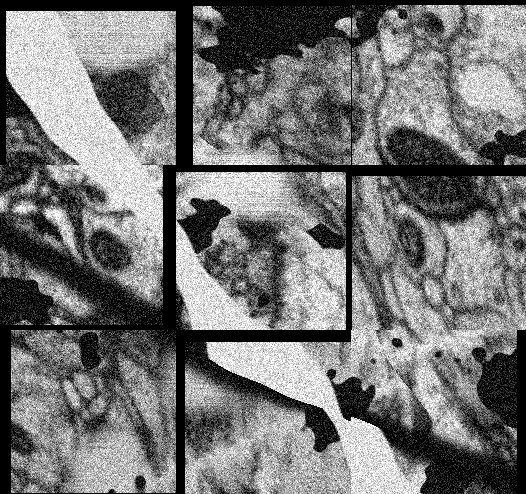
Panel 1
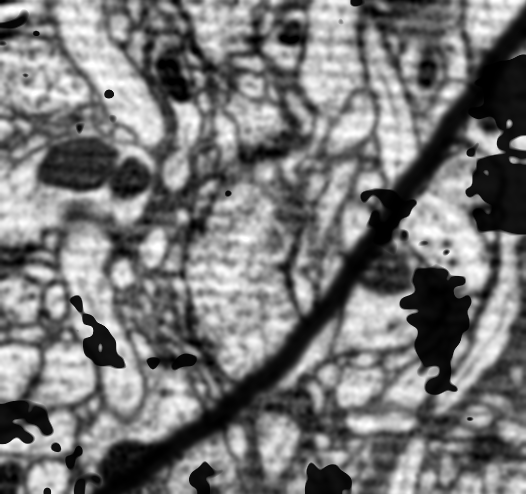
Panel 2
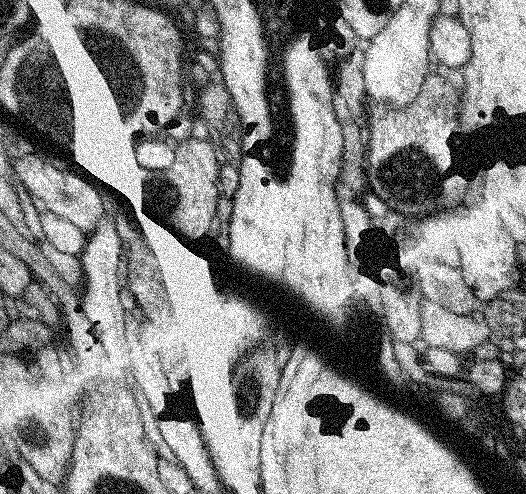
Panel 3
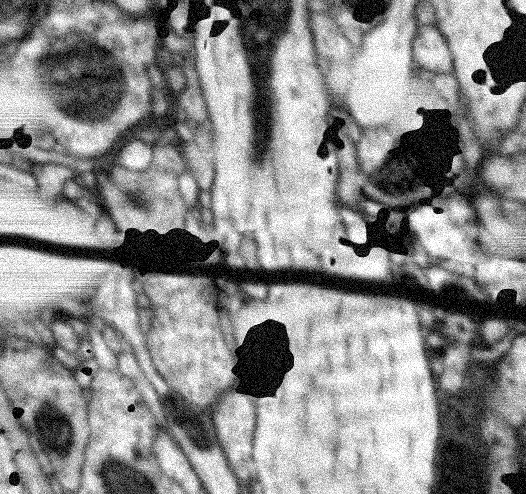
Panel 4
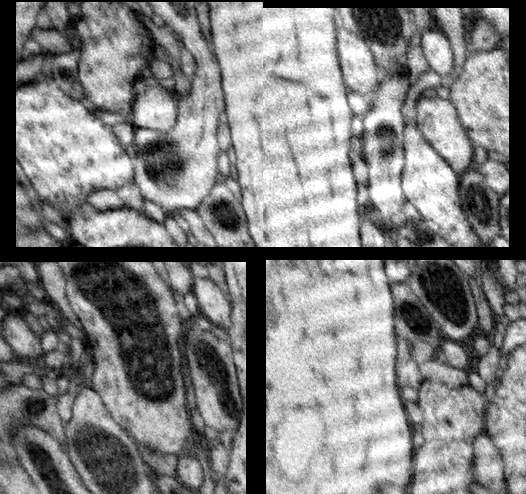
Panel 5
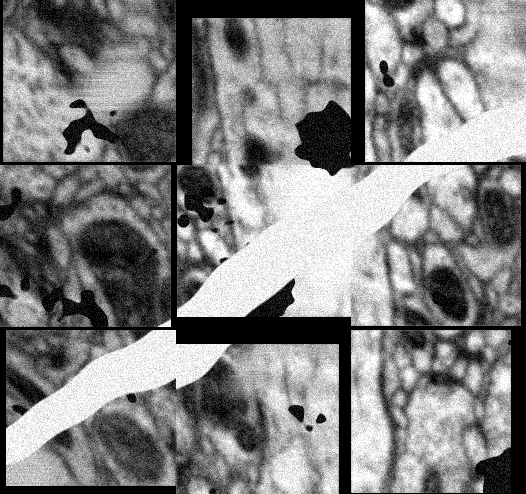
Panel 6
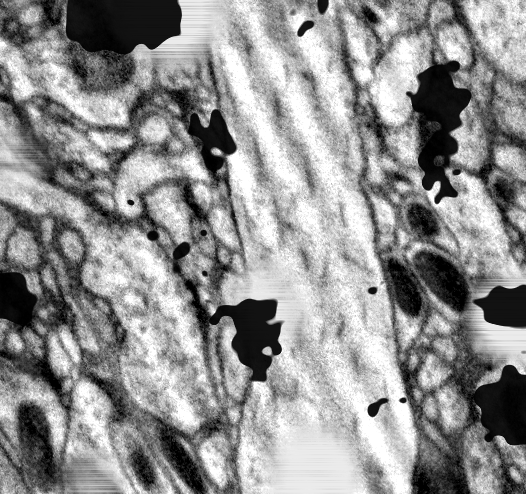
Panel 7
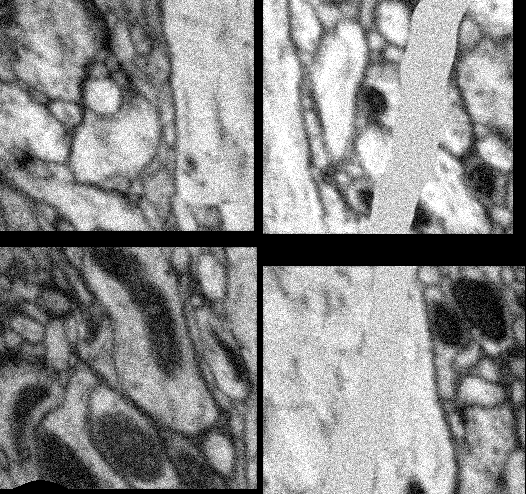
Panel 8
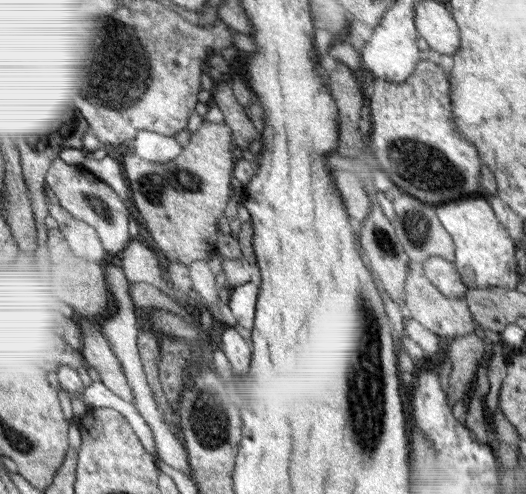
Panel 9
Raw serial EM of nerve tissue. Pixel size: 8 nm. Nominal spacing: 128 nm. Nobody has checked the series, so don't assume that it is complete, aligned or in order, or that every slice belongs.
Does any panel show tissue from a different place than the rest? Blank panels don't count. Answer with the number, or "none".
2

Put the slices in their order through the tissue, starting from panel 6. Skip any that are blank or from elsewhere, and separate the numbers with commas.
6, 5, 8, 7, 4, 3, 9, 1

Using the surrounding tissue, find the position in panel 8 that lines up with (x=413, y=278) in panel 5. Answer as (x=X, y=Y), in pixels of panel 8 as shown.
(x=447, y=291)

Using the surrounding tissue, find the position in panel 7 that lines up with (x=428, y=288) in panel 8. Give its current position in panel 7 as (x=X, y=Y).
(x=391, y=263)

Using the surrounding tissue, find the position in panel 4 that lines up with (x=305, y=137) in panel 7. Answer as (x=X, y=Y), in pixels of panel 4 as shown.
(x=285, y=159)

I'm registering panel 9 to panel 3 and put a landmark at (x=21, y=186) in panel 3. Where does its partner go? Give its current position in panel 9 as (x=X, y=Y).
(x=42, y=189)

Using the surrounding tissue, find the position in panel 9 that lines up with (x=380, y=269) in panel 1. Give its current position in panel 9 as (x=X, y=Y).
(x=378, y=267)

